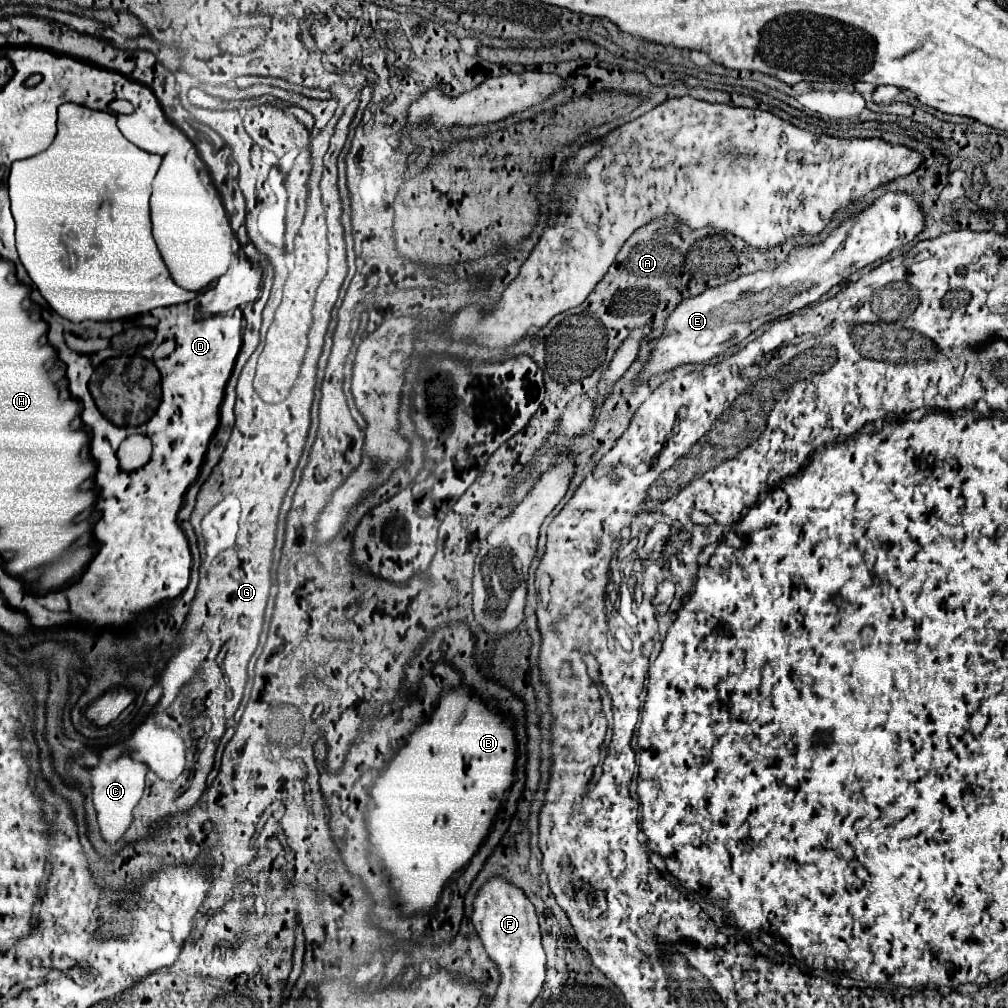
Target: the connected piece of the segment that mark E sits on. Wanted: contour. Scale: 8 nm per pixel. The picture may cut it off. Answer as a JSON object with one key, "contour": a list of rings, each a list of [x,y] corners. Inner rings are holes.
{"contour":[[[887,192],[861,214],[845,220],[817,246],[795,248],[773,272],[753,272],[699,296],[681,300],[665,320],[661,338],[651,344],[649,358],[639,374],[639,382],[675,370],[685,364],[705,364],[729,348],[741,344],[761,324],[783,318],[799,308],[817,302],[833,286],[853,272],[885,258],[893,248],[909,244],[923,230],[921,206],[907,194]]]}

